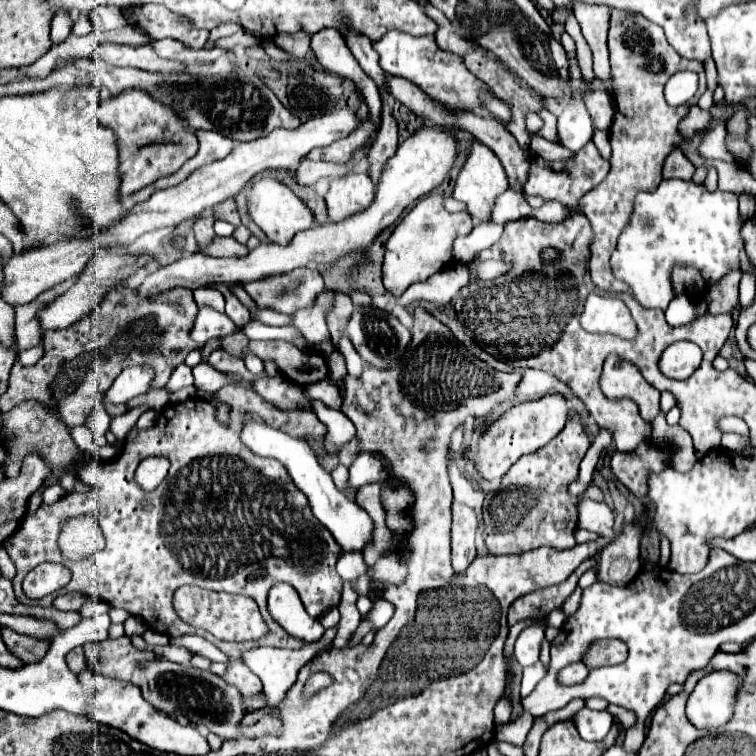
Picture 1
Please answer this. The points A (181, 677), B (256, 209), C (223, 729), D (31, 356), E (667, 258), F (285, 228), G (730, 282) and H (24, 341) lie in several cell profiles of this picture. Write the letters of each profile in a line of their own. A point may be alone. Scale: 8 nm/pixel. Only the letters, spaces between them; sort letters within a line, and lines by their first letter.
A C
B F
D
E
G
H

